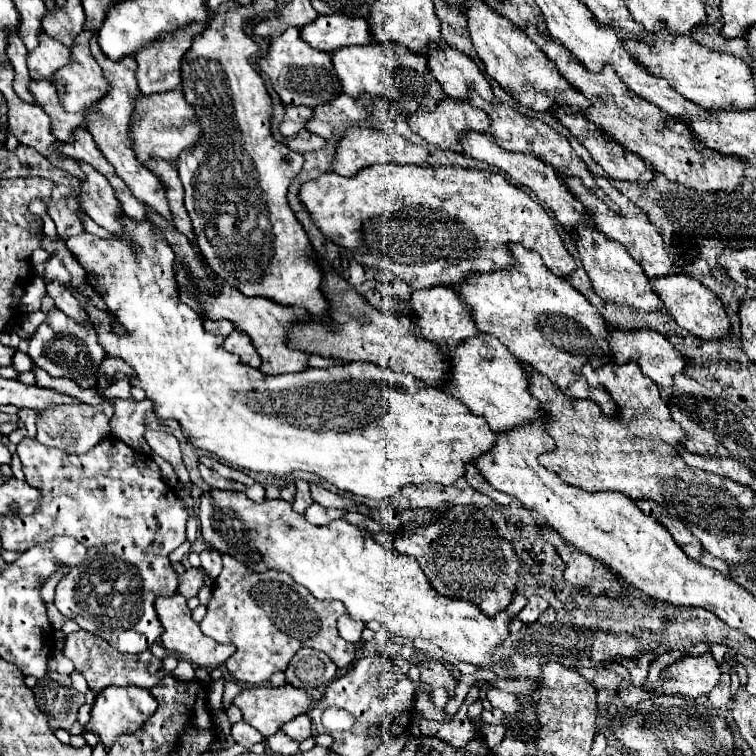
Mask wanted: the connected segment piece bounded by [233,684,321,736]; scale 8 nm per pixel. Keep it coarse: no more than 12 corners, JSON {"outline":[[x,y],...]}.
{"outline":[[245,688],[233,704],[263,736],[309,712],[321,692]]}

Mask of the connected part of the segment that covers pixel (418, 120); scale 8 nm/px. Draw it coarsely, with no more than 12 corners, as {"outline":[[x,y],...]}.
{"outline":[[449,96],[409,118],[415,134],[443,150],[467,130],[487,134],[483,110]]}

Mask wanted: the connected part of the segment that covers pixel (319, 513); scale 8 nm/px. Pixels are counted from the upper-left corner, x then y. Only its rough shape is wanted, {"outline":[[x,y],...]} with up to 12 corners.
{"outline":[[313,502],[305,518],[315,526],[325,526],[343,518],[345,510],[325,508]]}

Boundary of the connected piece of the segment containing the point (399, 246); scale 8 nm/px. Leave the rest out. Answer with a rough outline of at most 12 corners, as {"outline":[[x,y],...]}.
{"outline":[[375,164],[299,200],[413,290],[513,266],[561,278],[555,220],[503,174]]}

